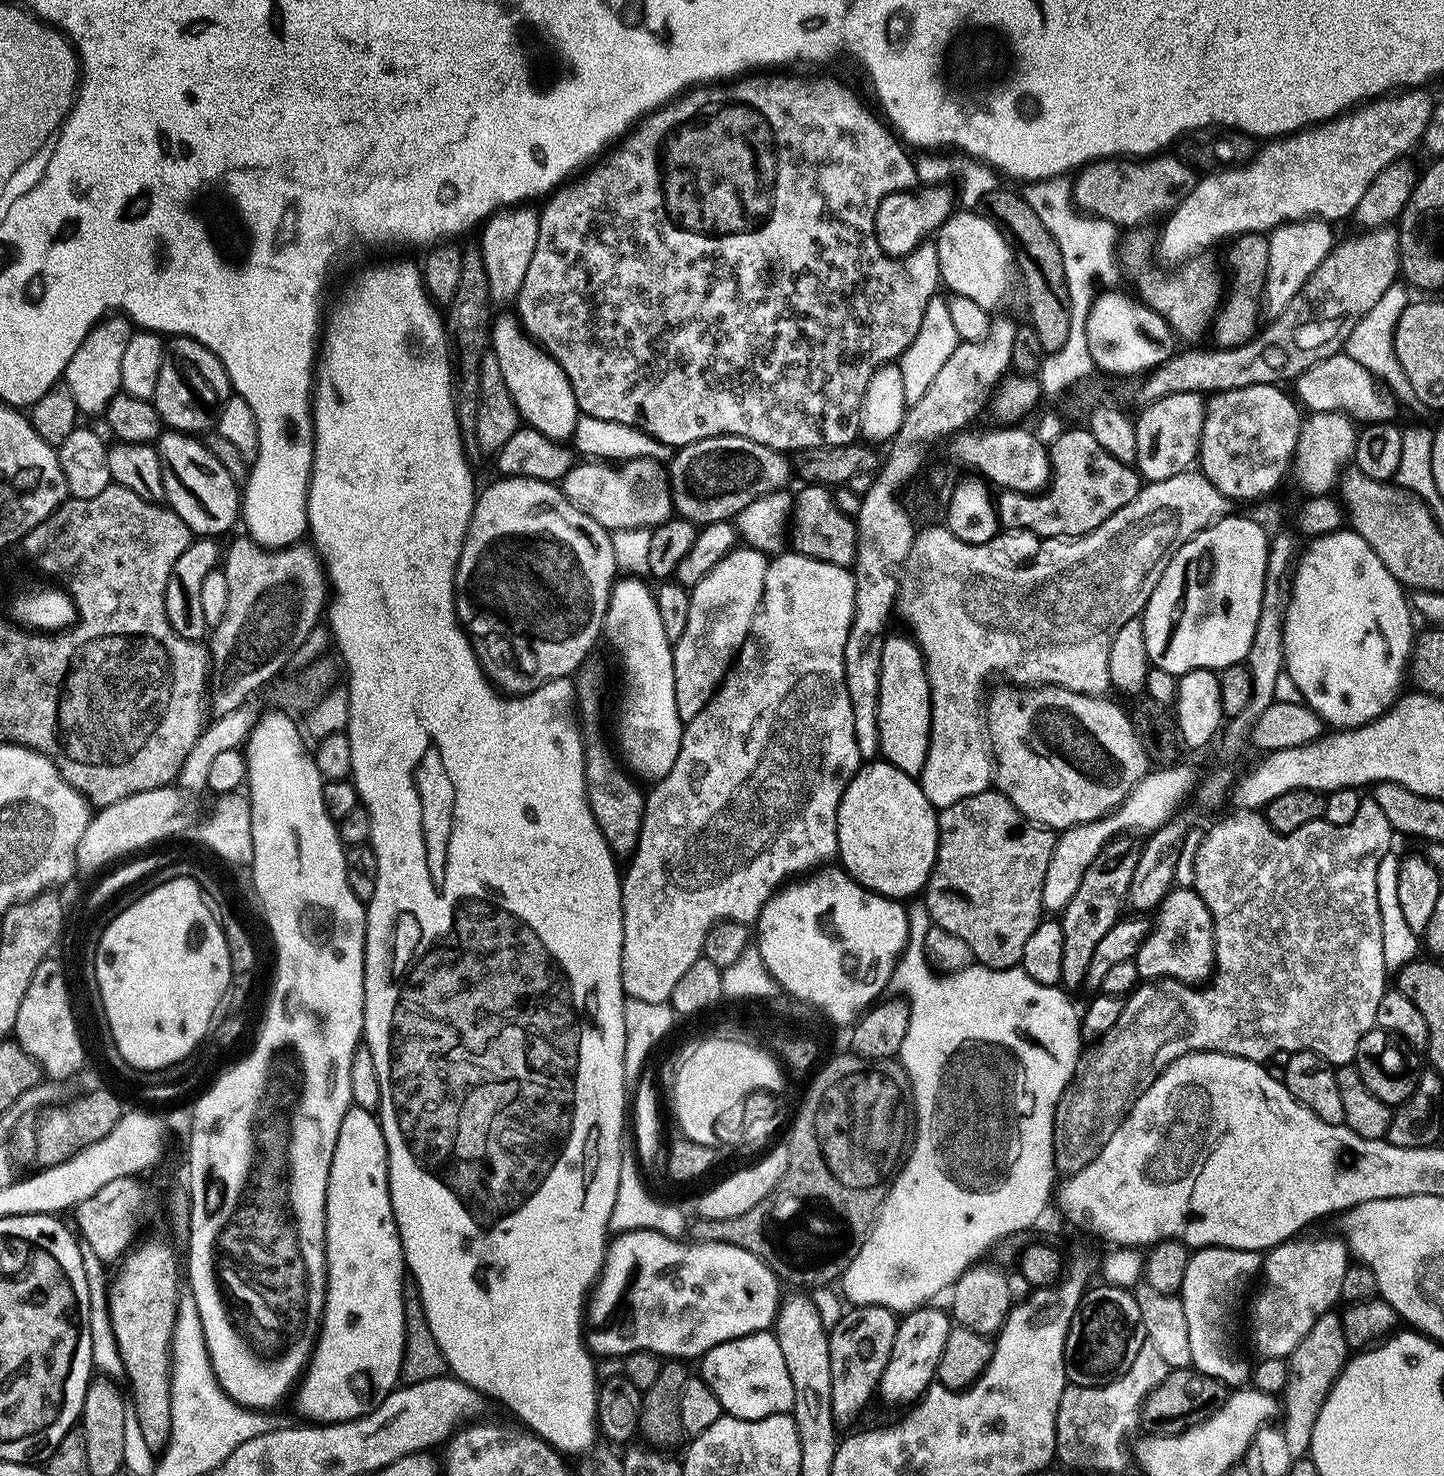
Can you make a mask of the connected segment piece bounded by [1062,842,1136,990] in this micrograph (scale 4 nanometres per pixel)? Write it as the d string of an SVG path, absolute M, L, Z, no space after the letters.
M1120 842L1109 844L1104 853L1096 859L1094 866L1086 870L1086 878L1082 878L1082 886L1078 886L1078 894L1074 894L1074 902L1070 902L1070 906L1062 914L1066 934L1066 958L1062 958L1062 978L1065 989L1083 989L1087 985L1090 962L1098 951L1098 945L1125 915L1128 891L1134 882L1136 860L1132 858L1120 860L1123 856L1124 848Z

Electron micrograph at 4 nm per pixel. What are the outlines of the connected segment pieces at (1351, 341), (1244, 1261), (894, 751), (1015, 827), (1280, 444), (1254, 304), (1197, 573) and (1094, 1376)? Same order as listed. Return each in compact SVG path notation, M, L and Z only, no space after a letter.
M1402 282L1396 283L1383 296L1383 302L1379 304L1377 311L1372 313L1364 320L1360 320L1358 326L1355 327L1354 333L1350 334L1345 344L1344 354L1358 362L1360 366L1369 370L1376 378L1385 384L1390 393L1396 397L1397 403L1403 407L1419 405L1414 389L1408 380L1408 376L1403 372L1402 364L1395 354L1395 333L1402 314L1407 310L1412 302L1409 296L1407 285Z
M1201 1248L1193 1251L1186 1266L1186 1282L1182 1282L1179 1297L1184 1301L1186 1323L1190 1325L1190 1354L1192 1367L1196 1371L1222 1382L1232 1390L1240 1390L1249 1383L1250 1368L1236 1357L1236 1348L1232 1345L1232 1315L1240 1304L1240 1299L1248 1292L1252 1279L1259 1277L1264 1270L1265 1257L1250 1250L1230 1250L1229 1248Z
M889 635L882 650L881 692L878 698L879 755L902 770L902 774L918 778L924 773L930 754L932 691L928 681L928 661L924 659L920 645L915 639L904 636Z
M989 790L943 809L940 817L940 849L932 877L928 879L926 903L935 927L962 938L981 968L1009 972L1023 965L1026 946L1045 919L1044 887L1058 839L1055 831L1041 828L1020 813L998 790Z
M1255 384L1253 388L1215 393L1207 401L1198 464L1204 477L1233 502L1275 497L1284 475L1293 467L1302 408L1283 390L1275 384Z
M1252 233L1248 236L1239 237L1233 244L1235 244L1229 254L1228 260L1232 270L1232 282L1229 281L1228 291L1221 307L1217 313L1214 321L1214 332L1216 328L1217 347L1225 351L1232 351L1234 348L1241 348L1244 345L1253 343L1260 334L1262 323L1260 324L1261 316L1264 310L1264 292L1265 286L1268 284L1269 266L1270 266L1270 246L1269 239L1261 233Z
M1233 514L1182 546L1142 617L1152 668L1179 678L1198 670L1219 673L1247 661L1262 614L1269 545L1261 527Z
M1099 1286L1085 1295L1080 1304L1078 1314L1070 1326L1070 1334L1066 1338L1066 1374L1069 1385L1077 1388L1101 1388L1114 1382L1130 1366L1134 1366L1134 1358L1142 1351L1142 1346L1148 1343L1148 1331L1144 1325L1144 1305L1132 1297L1133 1293L1127 1288Z

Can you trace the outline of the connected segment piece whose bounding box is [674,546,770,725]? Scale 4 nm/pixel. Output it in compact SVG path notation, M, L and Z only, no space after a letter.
M740 546L722 562L718 562L718 566L714 566L714 570L710 570L710 574L702 578L697 588L691 589L692 601L685 624L685 633L674 645L674 678L678 690L678 714L684 719L685 725L694 722L694 718L698 718L702 710L706 710L706 706L715 698L724 679L737 663L739 654L752 632L752 624L760 612L760 603L764 600L769 563L769 557L758 549Z

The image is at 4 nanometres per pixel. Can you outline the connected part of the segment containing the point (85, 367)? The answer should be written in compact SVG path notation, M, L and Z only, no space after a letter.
M105 319L92 329L78 354L74 354L70 366L64 371L64 380L70 394L74 394L74 402L78 402L78 410L85 417L103 417L112 399L121 395L122 358L126 355L126 346L132 341L133 335L133 325L127 319Z

